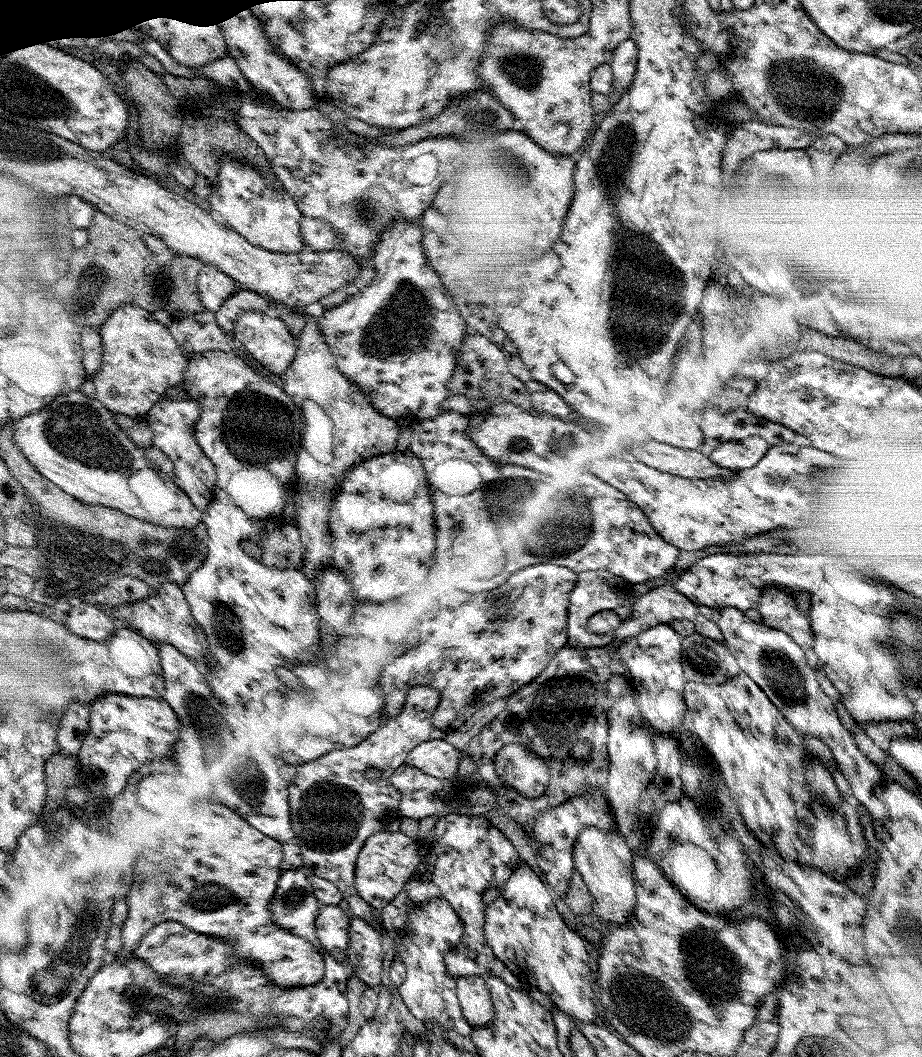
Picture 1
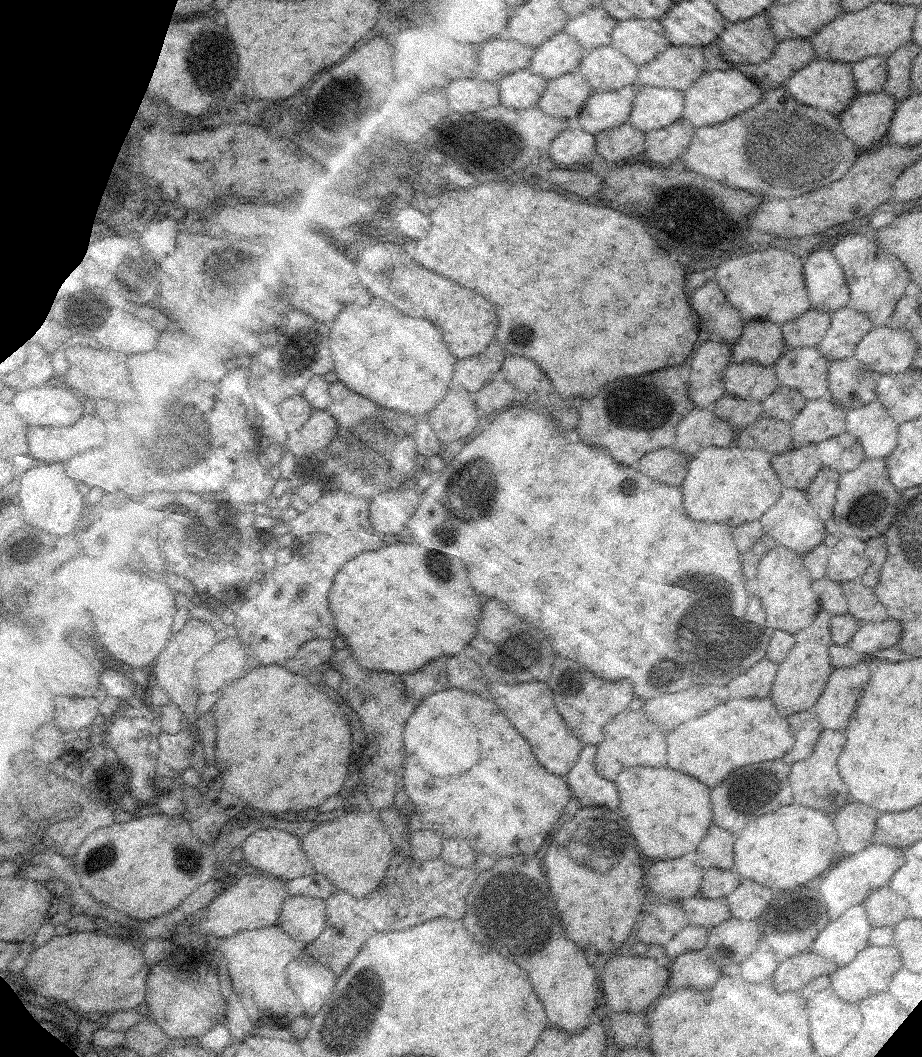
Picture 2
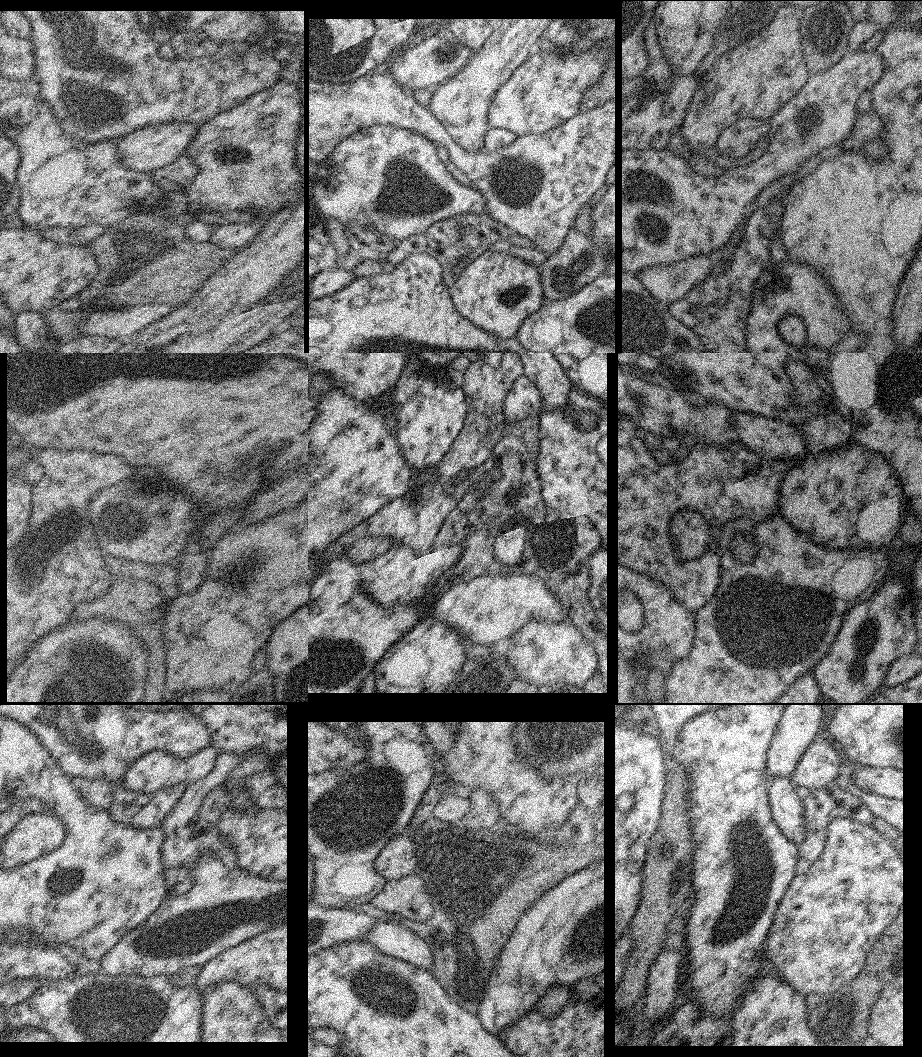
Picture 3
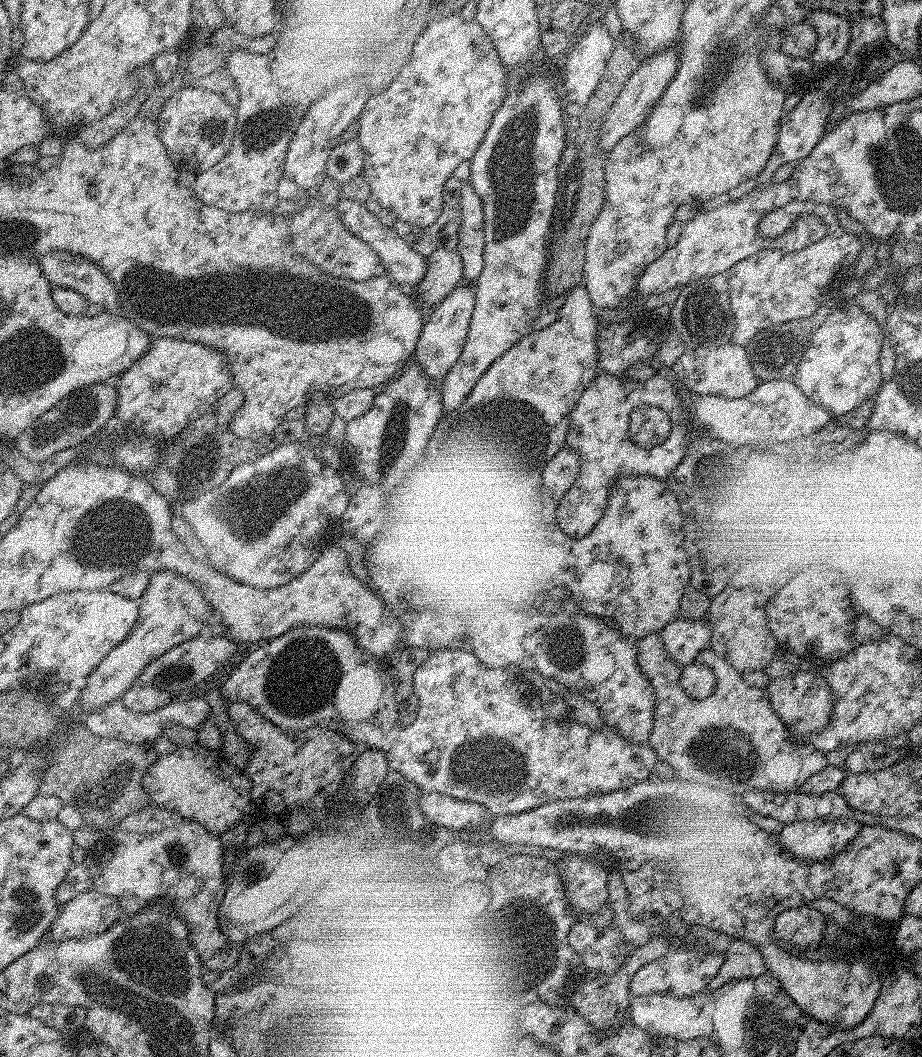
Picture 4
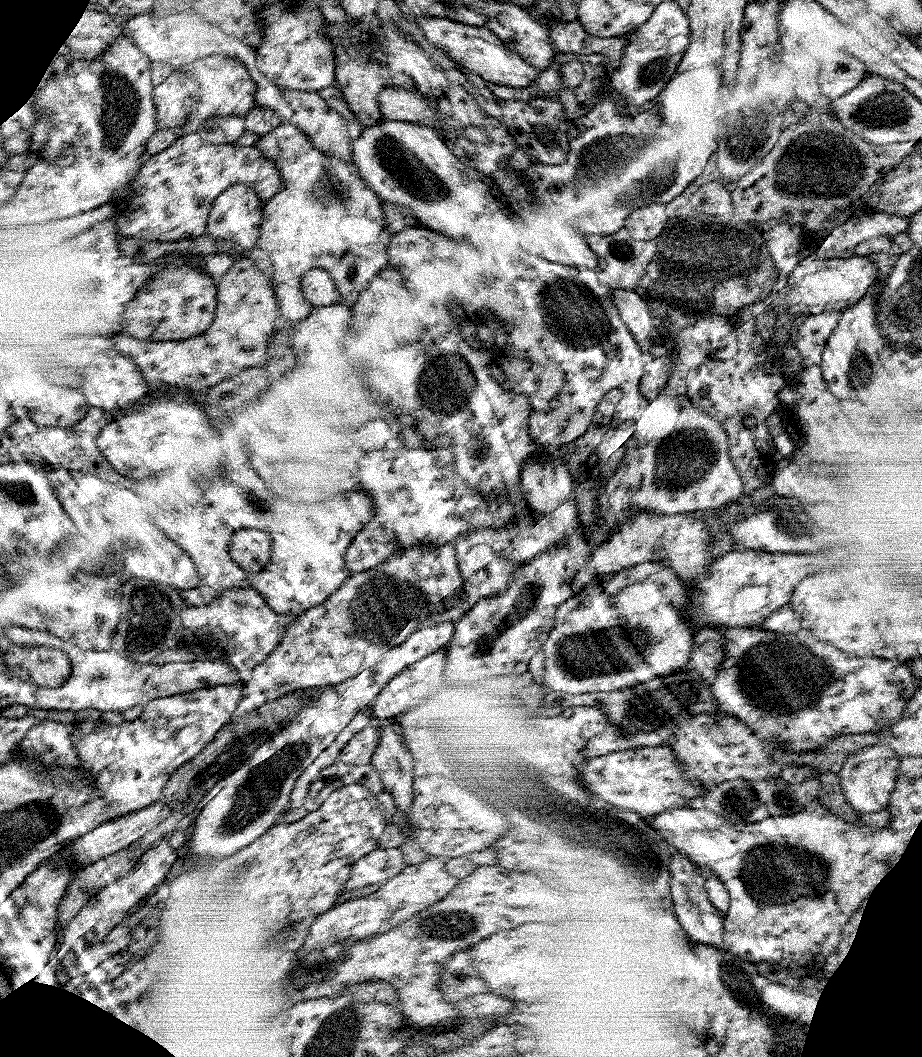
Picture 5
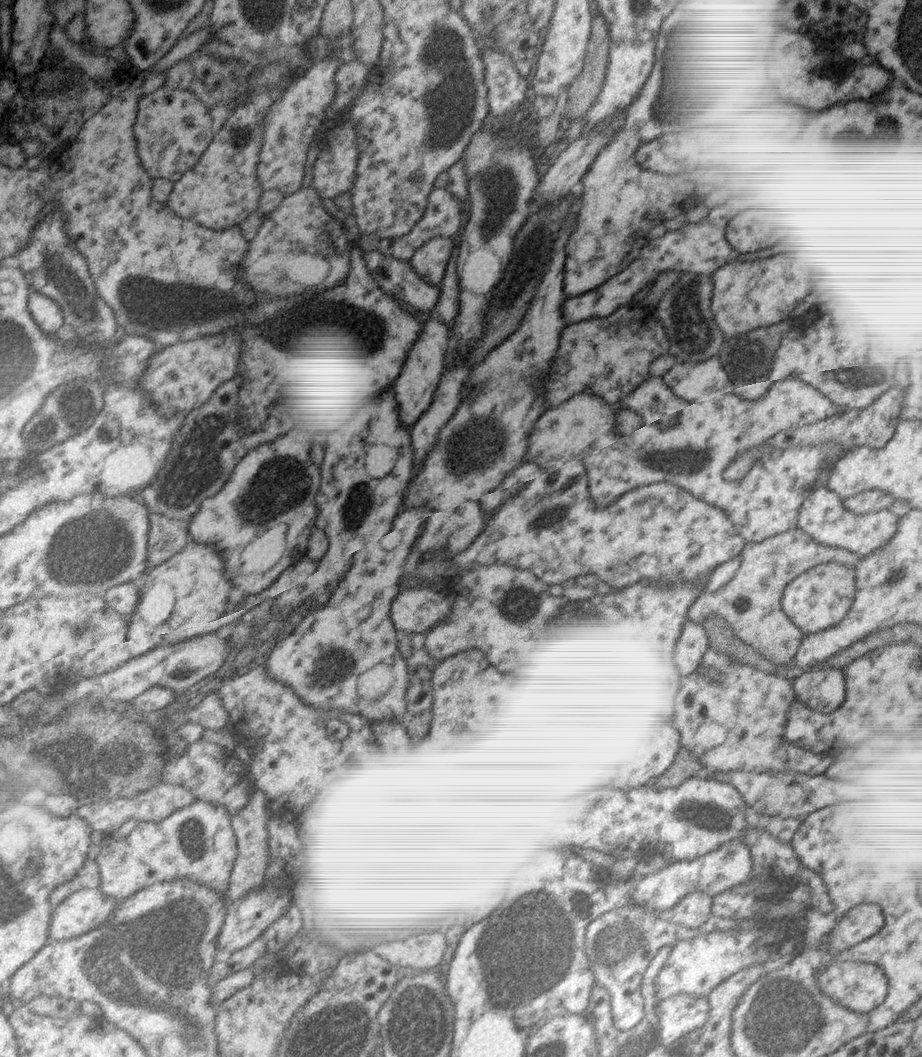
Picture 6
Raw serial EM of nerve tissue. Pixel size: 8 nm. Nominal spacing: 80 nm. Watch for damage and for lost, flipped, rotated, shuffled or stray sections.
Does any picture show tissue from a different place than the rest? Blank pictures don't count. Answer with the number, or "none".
2

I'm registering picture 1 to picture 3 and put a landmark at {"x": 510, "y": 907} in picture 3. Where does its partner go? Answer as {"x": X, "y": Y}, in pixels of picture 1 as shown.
{"x": 83, "y": 508}

